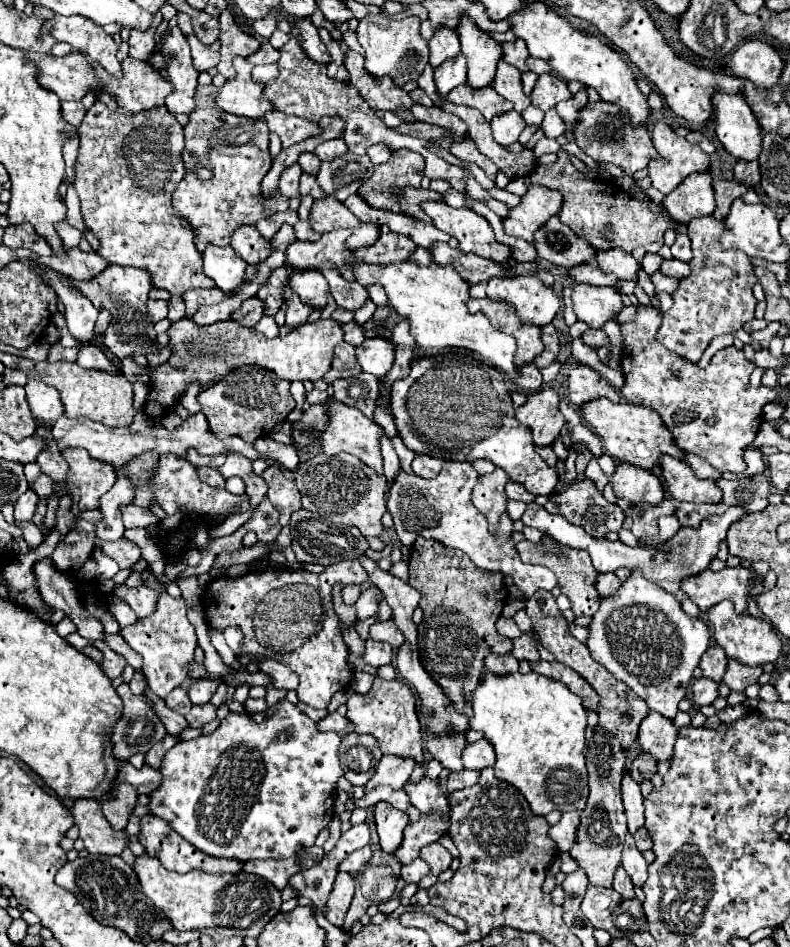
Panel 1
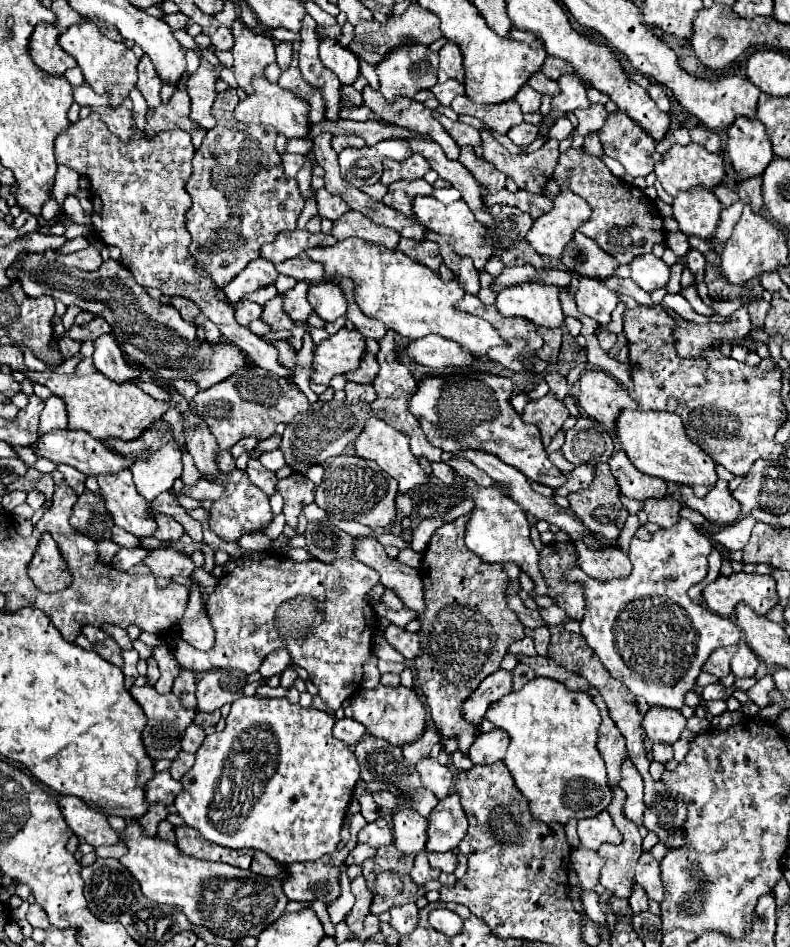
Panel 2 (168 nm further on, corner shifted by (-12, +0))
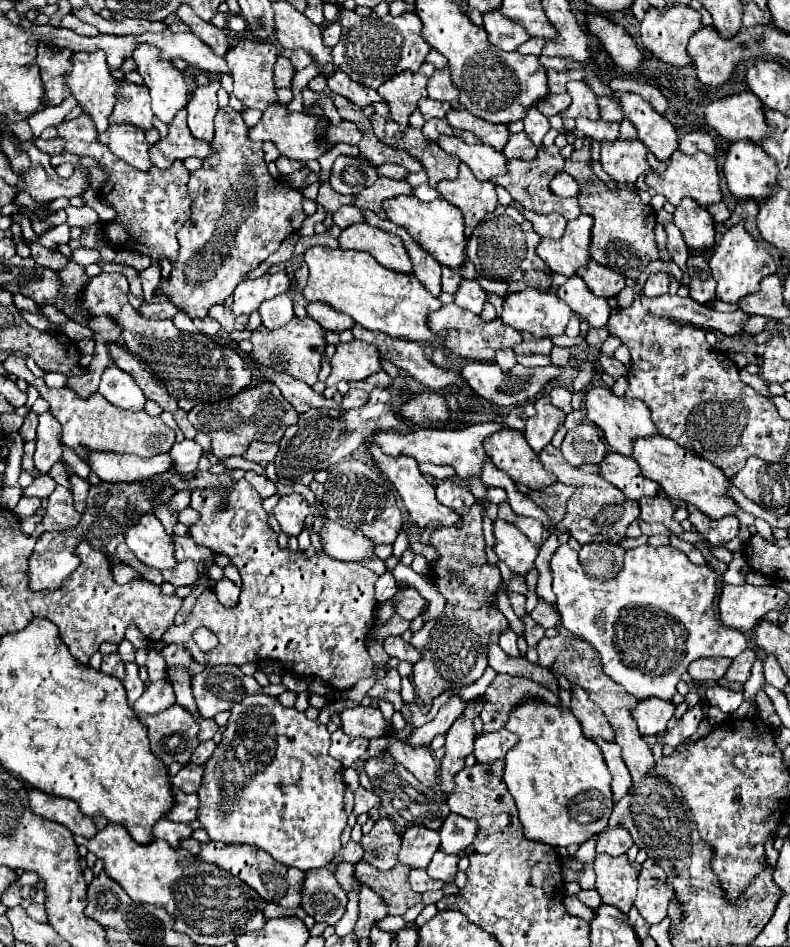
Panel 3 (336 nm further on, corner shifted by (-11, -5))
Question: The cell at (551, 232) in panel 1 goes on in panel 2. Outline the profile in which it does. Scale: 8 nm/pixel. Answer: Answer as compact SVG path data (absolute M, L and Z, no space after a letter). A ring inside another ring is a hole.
M580 231L574 233L570 245L566 245L560 261L570 271L582 273L592 279L612 277L614 269L618 267L618 261L614 261L614 257L610 257L606 251L602 251L594 241L590 241Z

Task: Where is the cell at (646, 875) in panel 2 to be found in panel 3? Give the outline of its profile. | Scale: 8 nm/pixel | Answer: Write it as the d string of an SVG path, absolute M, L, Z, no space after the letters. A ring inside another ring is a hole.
M655 864L649 869L642 869L638 875L639 892L635 898L635 908L645 918L647 924L659 924L667 916L667 906L673 898L673 886L657 880L657 878L667 880L667 876L665 872L661 872L662 870Z

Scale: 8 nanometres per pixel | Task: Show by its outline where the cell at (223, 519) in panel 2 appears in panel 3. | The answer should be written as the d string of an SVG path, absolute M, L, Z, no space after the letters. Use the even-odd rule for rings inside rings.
M245 478L233 484L229 494L229 508L225 510L219 510L219 496L213 490L191 492L189 506L199 512L199 520L189 526L189 534L193 540L211 548L215 554L225 554L231 558L233 566L243 578L241 598L235 608L223 608L213 590L203 590L197 596L187 622L181 626L171 626L163 640L167 644L175 642L189 646L189 650L193 650L193 658L199 664L209 664L211 667L219 664L241 666L245 662L275 660L283 664L283 668L293 670L297 676L317 676L335 690L349 690L357 680L369 678L373 674L373 660L365 648L365 636L373 626L373 608L377 606L373 584L379 576L359 562L341 562L329 558L327 554L309 558L301 550L291 552L287 548L279 548L277 534L269 528L267 512L263 510L261 502L261 496L253 490L253 486L249 486ZM201 626L209 628L219 638L215 650L201 652L193 642L193 632Z

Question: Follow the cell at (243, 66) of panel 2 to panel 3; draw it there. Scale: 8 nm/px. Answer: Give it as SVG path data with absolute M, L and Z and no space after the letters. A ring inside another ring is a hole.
M241 40L235 48L227 52L225 60L235 80L233 96L237 96L247 108L257 108L265 112L267 106L279 104L277 94L275 94L275 82L273 82L273 66L277 62L277 56L279 56L279 50L275 48L275 44L255 42L255 40Z

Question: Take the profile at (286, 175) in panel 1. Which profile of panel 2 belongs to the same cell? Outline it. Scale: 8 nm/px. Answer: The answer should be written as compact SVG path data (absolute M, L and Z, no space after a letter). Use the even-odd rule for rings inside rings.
M290 153L282 155L282 165L284 165L286 177L296 177L296 173L302 169L304 161L306 161L306 157L302 157L302 155L290 155Z

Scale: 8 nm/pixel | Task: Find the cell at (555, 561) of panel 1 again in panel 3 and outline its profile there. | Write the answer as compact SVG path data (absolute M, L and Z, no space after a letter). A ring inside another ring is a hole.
M539 600L539 604L535 606L535 610L529 614L541 628L553 628L557 622L557 612L551 604L545 604L543 600Z

